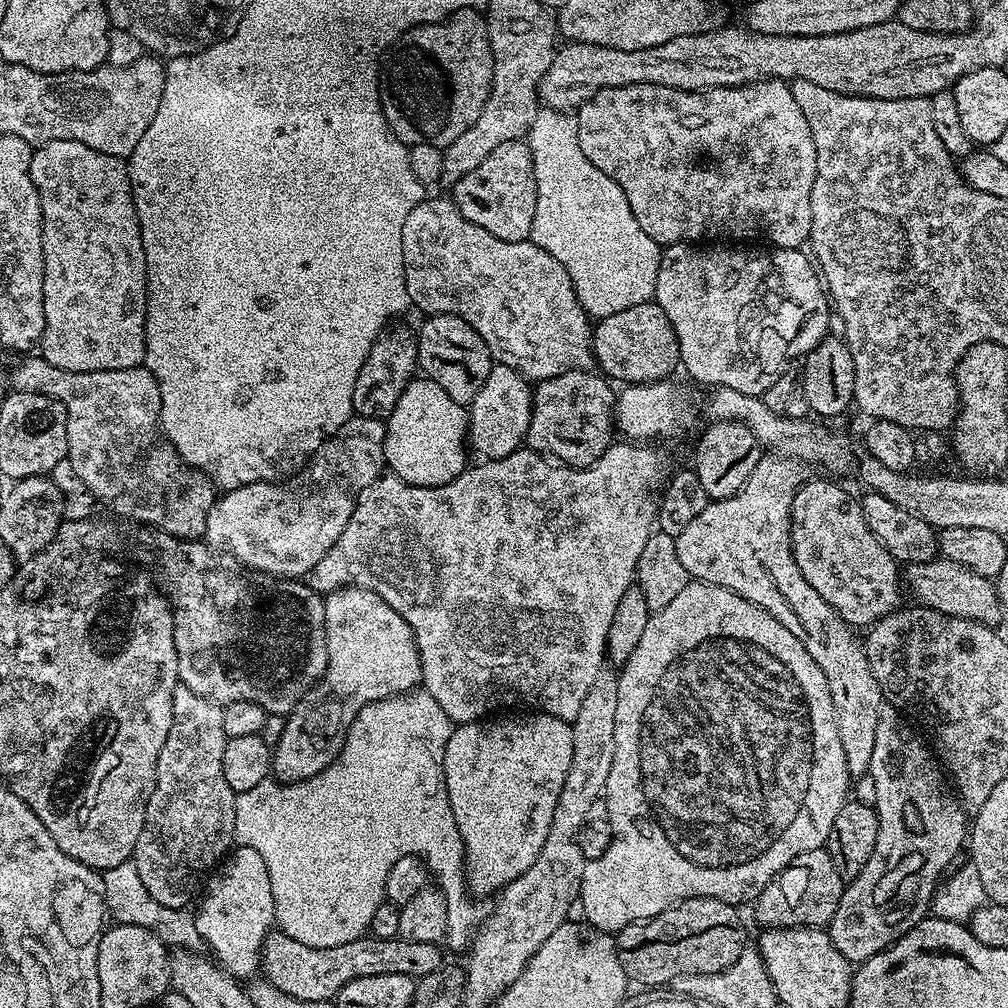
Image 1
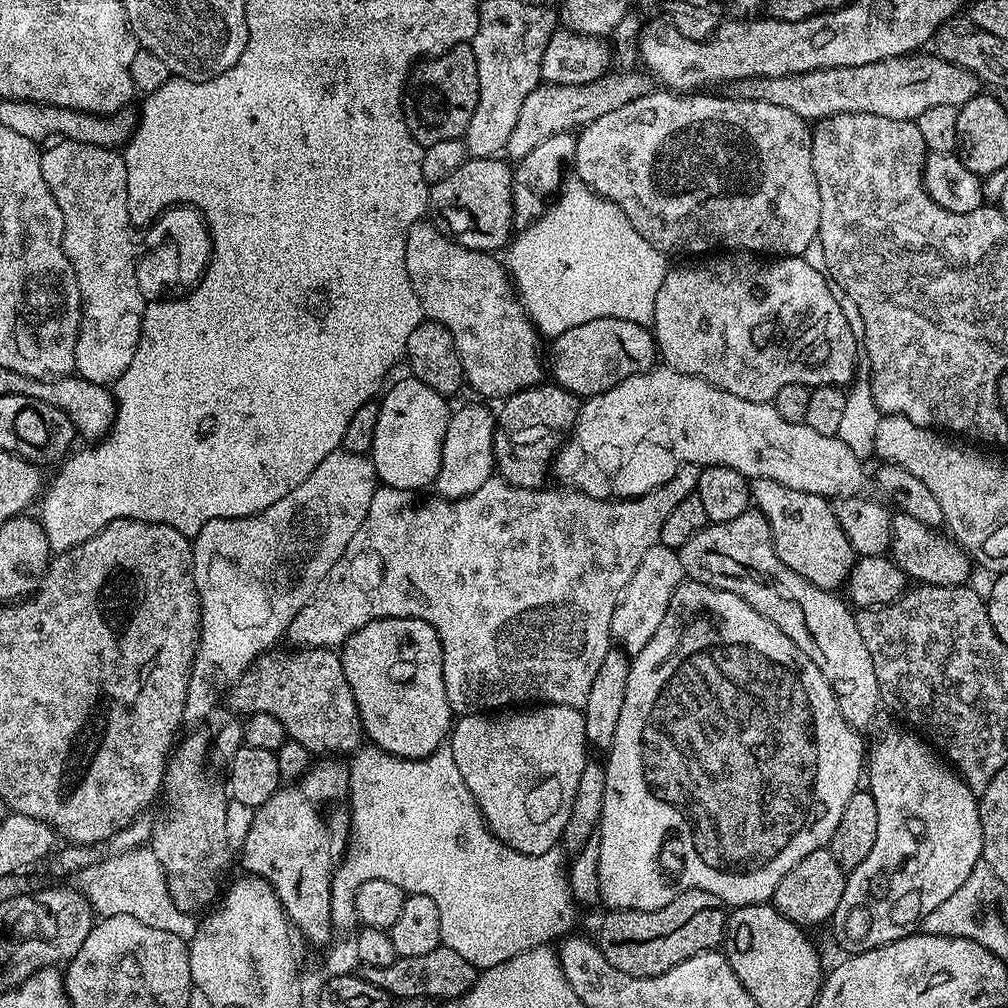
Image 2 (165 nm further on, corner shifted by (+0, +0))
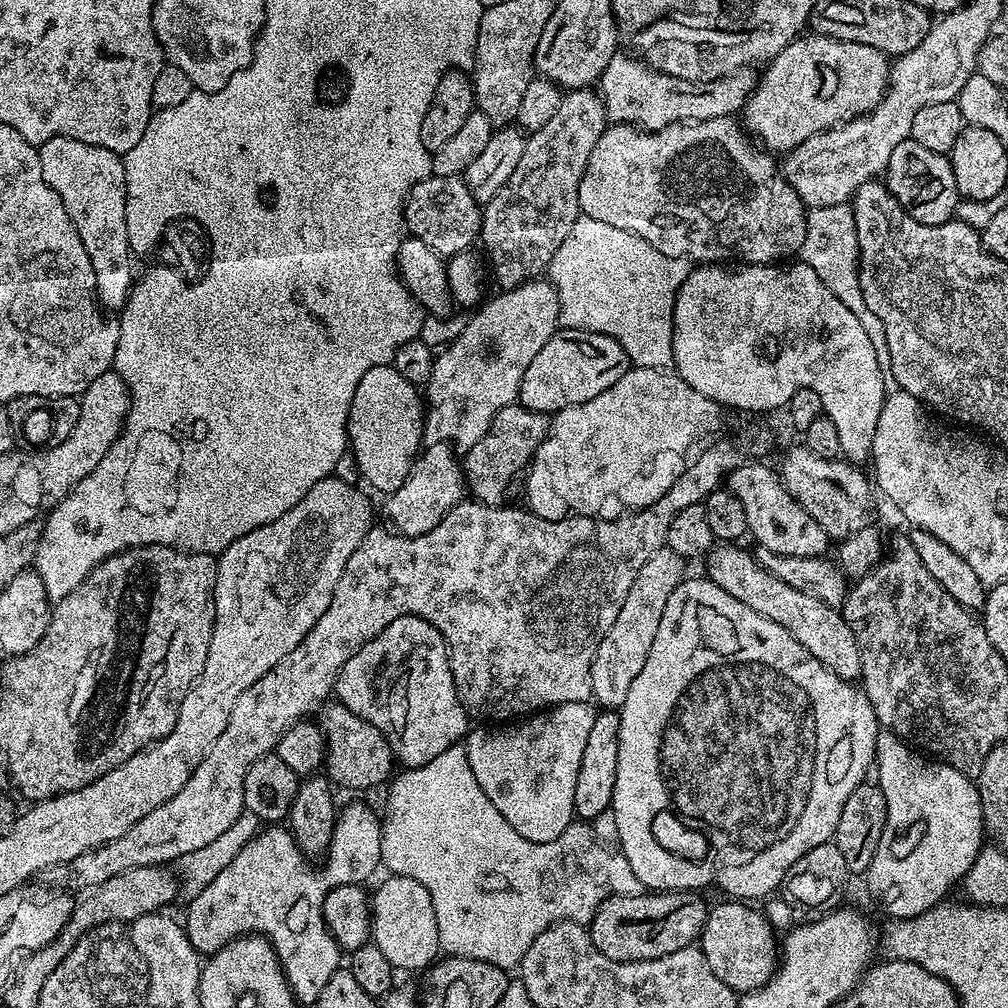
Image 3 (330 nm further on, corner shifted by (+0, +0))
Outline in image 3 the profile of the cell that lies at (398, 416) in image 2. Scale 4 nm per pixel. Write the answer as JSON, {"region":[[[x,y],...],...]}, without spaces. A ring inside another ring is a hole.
{"region":[[[387,364],[374,366],[374,370],[366,370],[366,374],[362,374],[362,382],[358,382],[358,390],[354,394],[354,402],[348,415],[348,442],[352,456],[360,467],[363,483],[377,488],[381,494],[398,490],[398,486],[406,482],[412,463],[422,451],[426,408],[422,403],[421,393],[419,396],[416,392],[419,392],[417,385],[406,382],[406,378],[402,378],[396,368]]]}

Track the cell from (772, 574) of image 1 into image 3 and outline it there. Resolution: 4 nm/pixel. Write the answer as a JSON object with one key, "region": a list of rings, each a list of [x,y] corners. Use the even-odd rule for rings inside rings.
{"region":[[[720,542],[713,547],[706,557],[708,563],[707,579],[714,581],[730,598],[738,598],[742,606],[750,606],[762,618],[770,618],[770,622],[778,622],[787,632],[818,662],[822,662],[838,678],[860,680],[862,658],[858,650],[858,642],[854,638],[854,630],[844,621],[843,611],[826,606],[826,602],[818,602],[818,598],[810,598],[810,594],[802,594],[802,590],[794,590],[794,586],[786,586],[782,578],[774,578],[770,570],[760,565],[755,555],[751,556],[746,549],[740,548],[736,542]]]}

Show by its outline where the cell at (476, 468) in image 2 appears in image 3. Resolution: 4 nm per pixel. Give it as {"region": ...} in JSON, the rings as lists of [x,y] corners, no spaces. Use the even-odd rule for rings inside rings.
{"region":[[[450,444],[427,445],[412,463],[406,482],[402,482],[398,490],[387,493],[385,500],[388,501],[384,504],[384,512],[389,520],[387,523],[400,535],[421,536],[434,530],[434,526],[438,526],[438,522],[442,522],[442,518],[446,518],[446,514],[450,514],[450,510],[454,510],[454,506],[465,499],[462,460],[455,454]]]}

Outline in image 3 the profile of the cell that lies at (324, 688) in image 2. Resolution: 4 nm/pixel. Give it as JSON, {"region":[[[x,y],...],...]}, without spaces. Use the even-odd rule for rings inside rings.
{"region":[[[344,703],[321,704],[318,709],[318,723],[324,731],[326,776],[337,789],[349,788],[352,792],[364,792],[367,788],[378,787],[380,783],[383,785],[393,775],[394,757],[387,738],[376,726],[352,713]]]}

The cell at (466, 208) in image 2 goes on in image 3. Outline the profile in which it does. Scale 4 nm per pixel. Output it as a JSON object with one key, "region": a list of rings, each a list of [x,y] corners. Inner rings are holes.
{"region":[[[427,176],[410,190],[404,203],[404,227],[413,240],[421,240],[442,258],[471,249],[480,235],[482,205],[459,176]]]}

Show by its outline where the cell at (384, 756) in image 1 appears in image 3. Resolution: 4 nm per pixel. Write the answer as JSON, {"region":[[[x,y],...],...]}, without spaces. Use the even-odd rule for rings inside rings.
{"region":[[[462,746],[447,748],[433,761],[426,762],[425,765],[417,768],[401,771],[401,773],[400,777],[397,775],[387,785],[387,788],[389,787],[388,813],[383,813],[382,816],[382,864],[385,869],[389,868],[387,871],[391,875],[414,878],[414,882],[422,882],[426,886],[426,890],[432,892],[434,914],[440,917],[440,946],[447,955],[474,958],[482,962],[490,962],[505,970],[512,970],[519,965],[520,959],[524,957],[528,947],[534,943],[534,938],[538,938],[538,934],[542,934],[542,930],[546,930],[550,925],[563,920],[587,925],[591,921],[592,915],[598,910],[598,906],[602,906],[602,902],[606,902],[606,898],[641,895],[642,886],[634,875],[634,870],[630,870],[630,862],[626,862],[624,853],[615,847],[612,849],[607,848],[604,844],[599,844],[592,837],[592,832],[588,829],[591,827],[587,823],[568,824],[566,830],[562,830],[562,834],[549,844],[535,844],[522,838],[522,834],[518,834],[518,830],[514,830],[514,826],[510,826],[510,822],[506,822],[506,818],[502,818],[502,814],[498,814],[494,802],[490,802],[490,798],[486,798],[486,790],[482,790],[482,786],[478,784],[478,778],[474,776],[474,770],[470,770],[468,752]]]}

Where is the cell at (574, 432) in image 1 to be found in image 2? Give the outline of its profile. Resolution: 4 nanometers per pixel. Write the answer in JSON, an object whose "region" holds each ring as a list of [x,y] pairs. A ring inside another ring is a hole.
{"region":[[[541,382],[532,388],[523,388],[503,401],[504,404],[495,413],[496,429],[494,430],[494,458],[496,459],[495,471],[499,479],[507,484],[513,484],[519,488],[543,488],[550,469],[556,459],[564,441],[568,439],[572,427],[580,413],[581,401],[573,392],[567,392],[555,382]]]}

